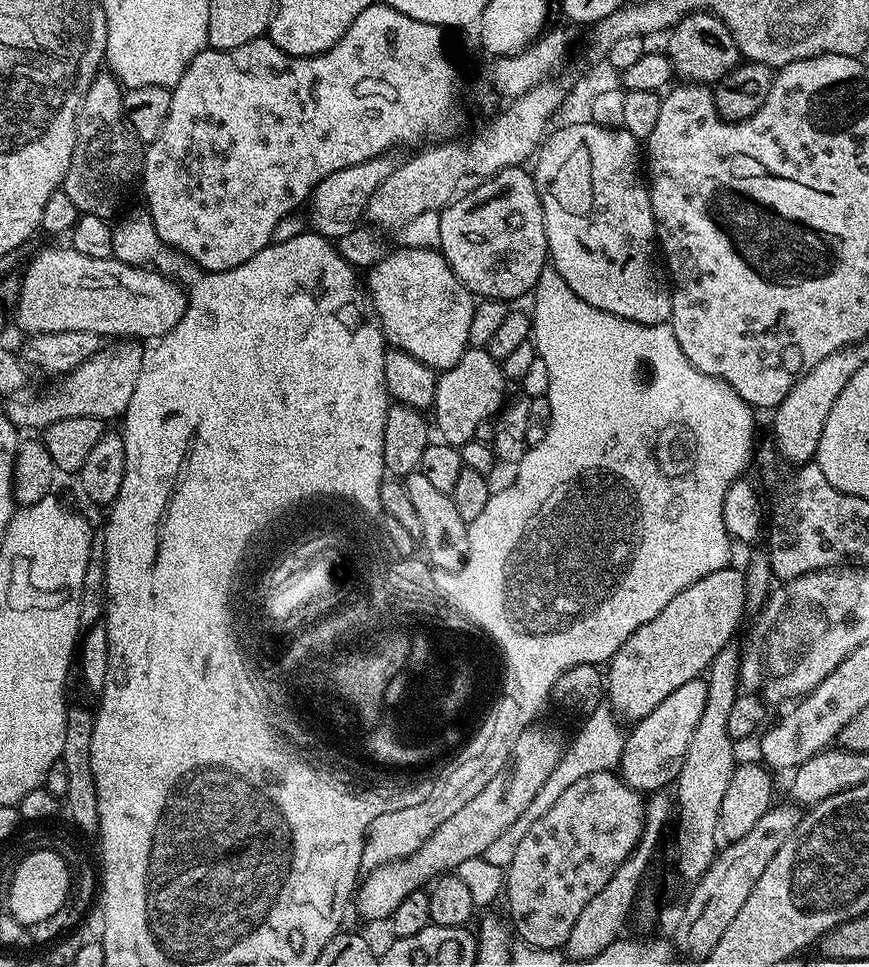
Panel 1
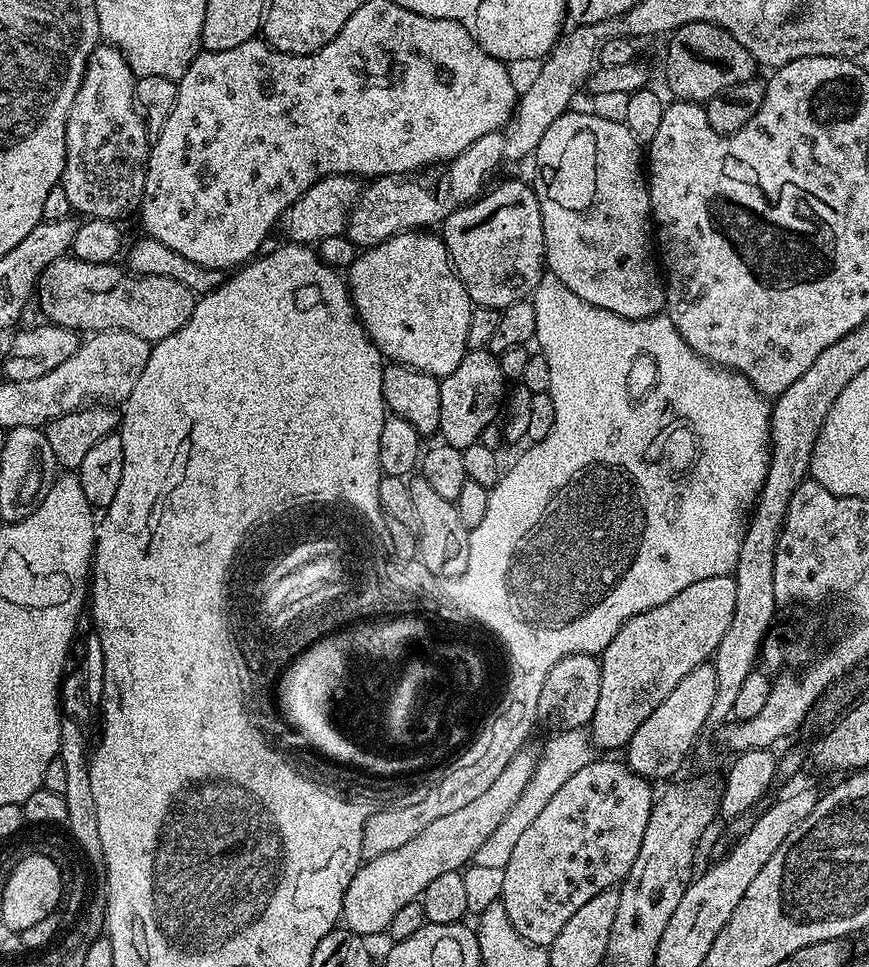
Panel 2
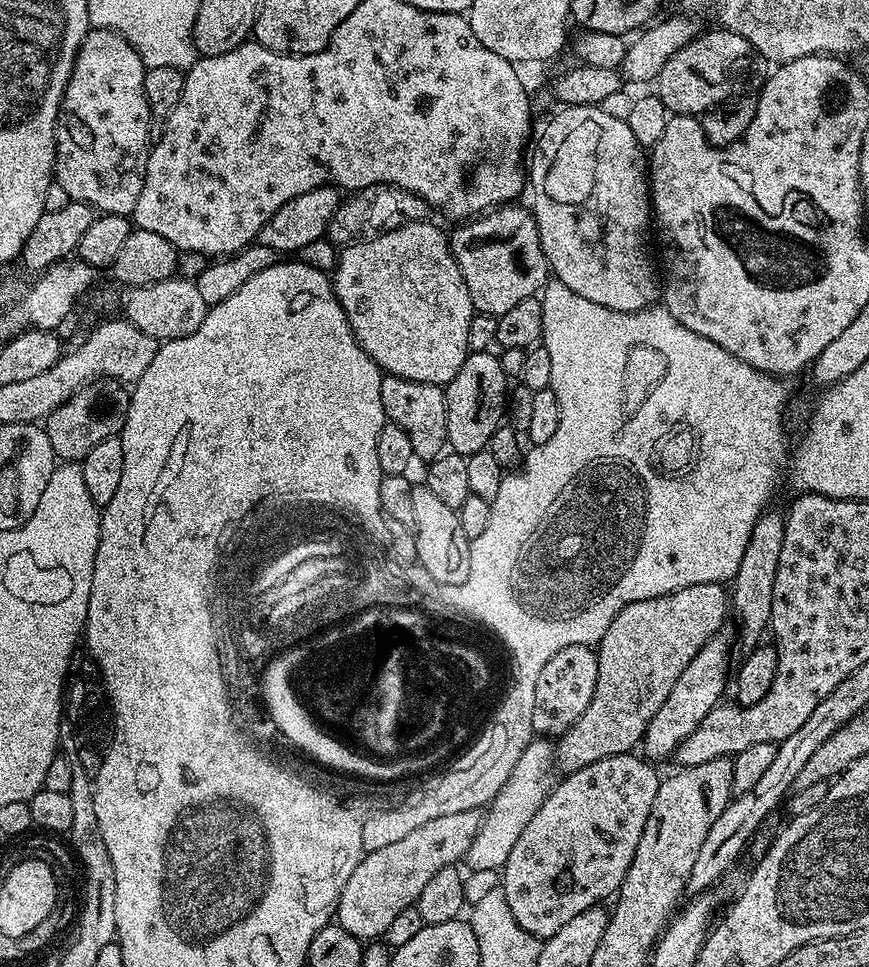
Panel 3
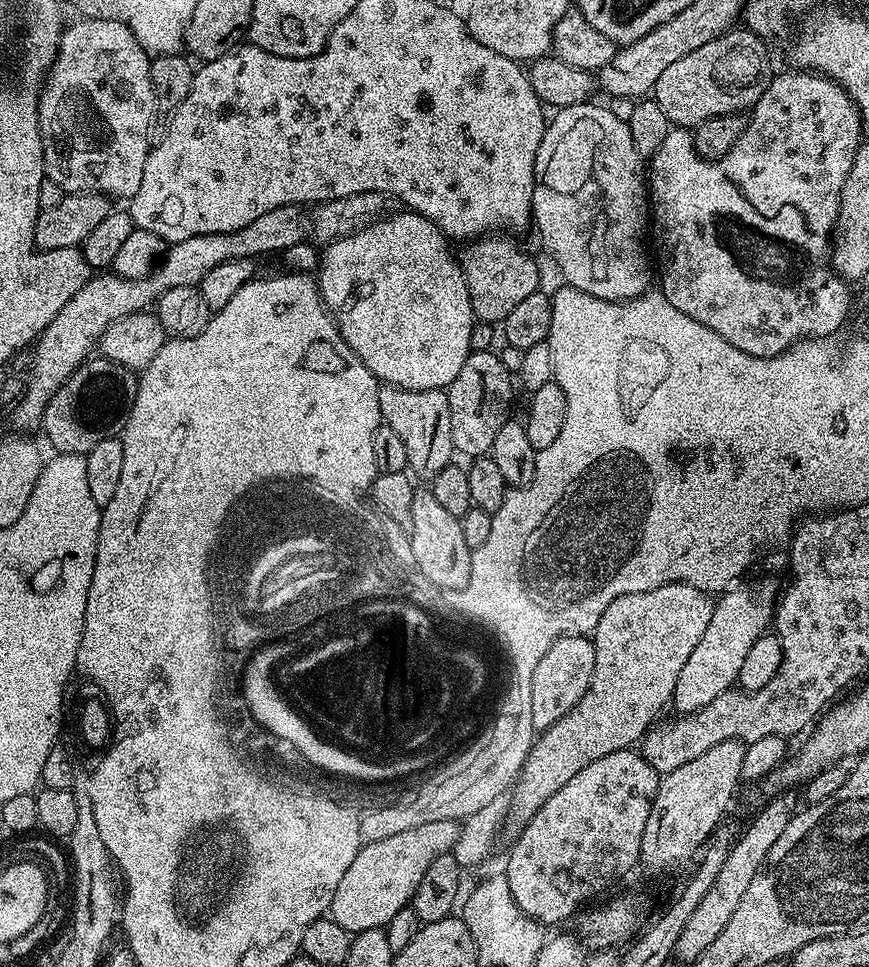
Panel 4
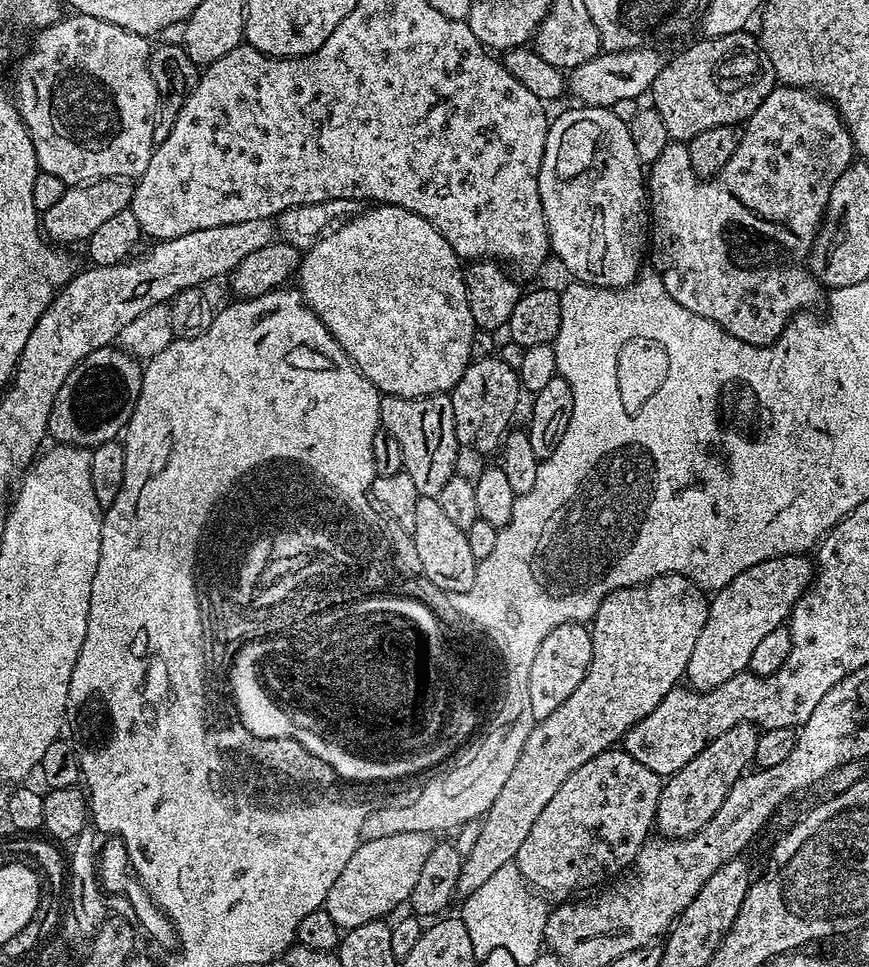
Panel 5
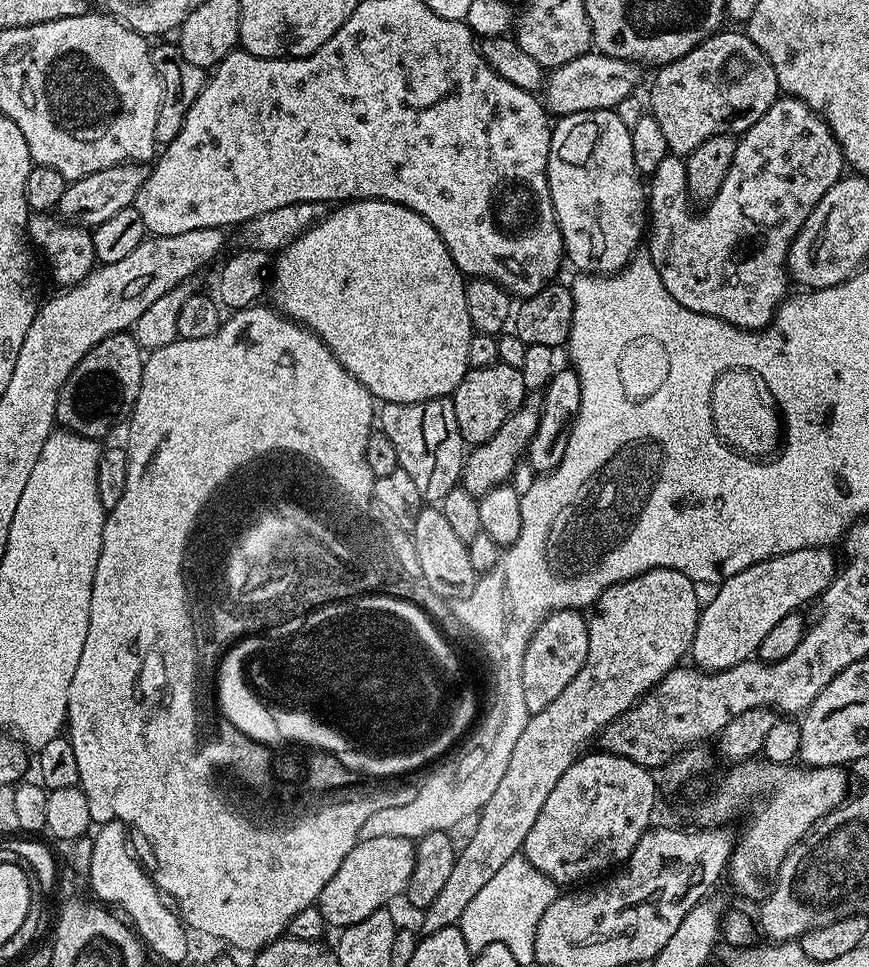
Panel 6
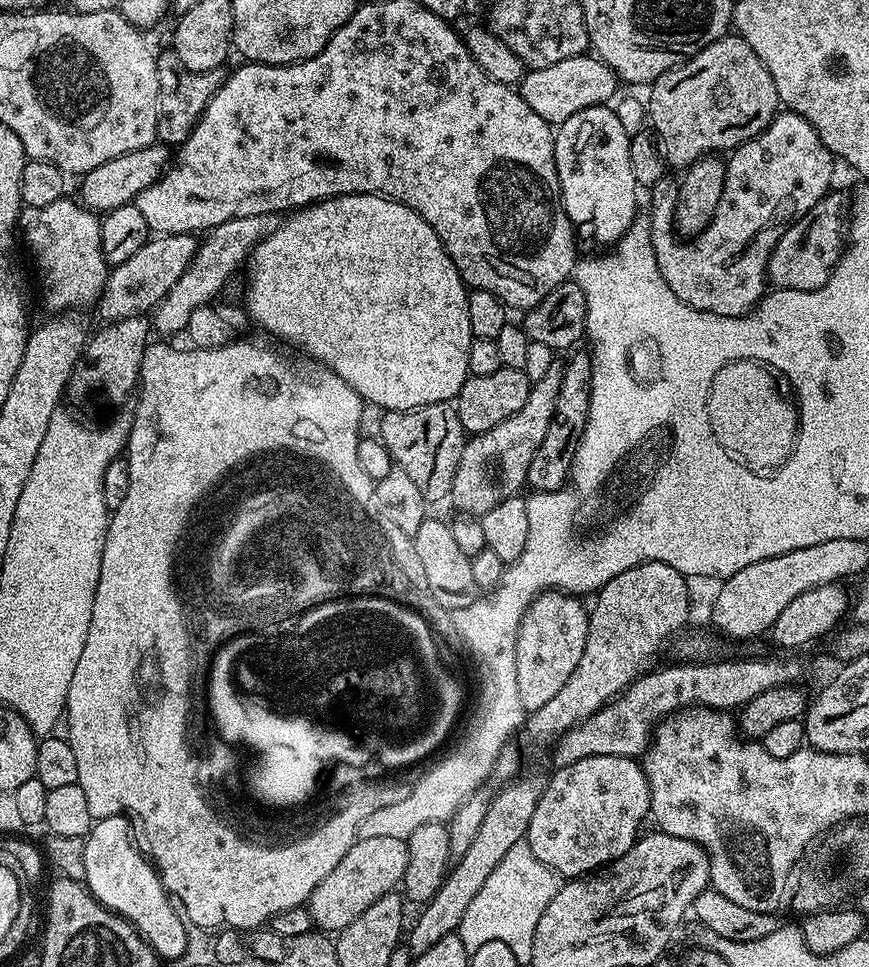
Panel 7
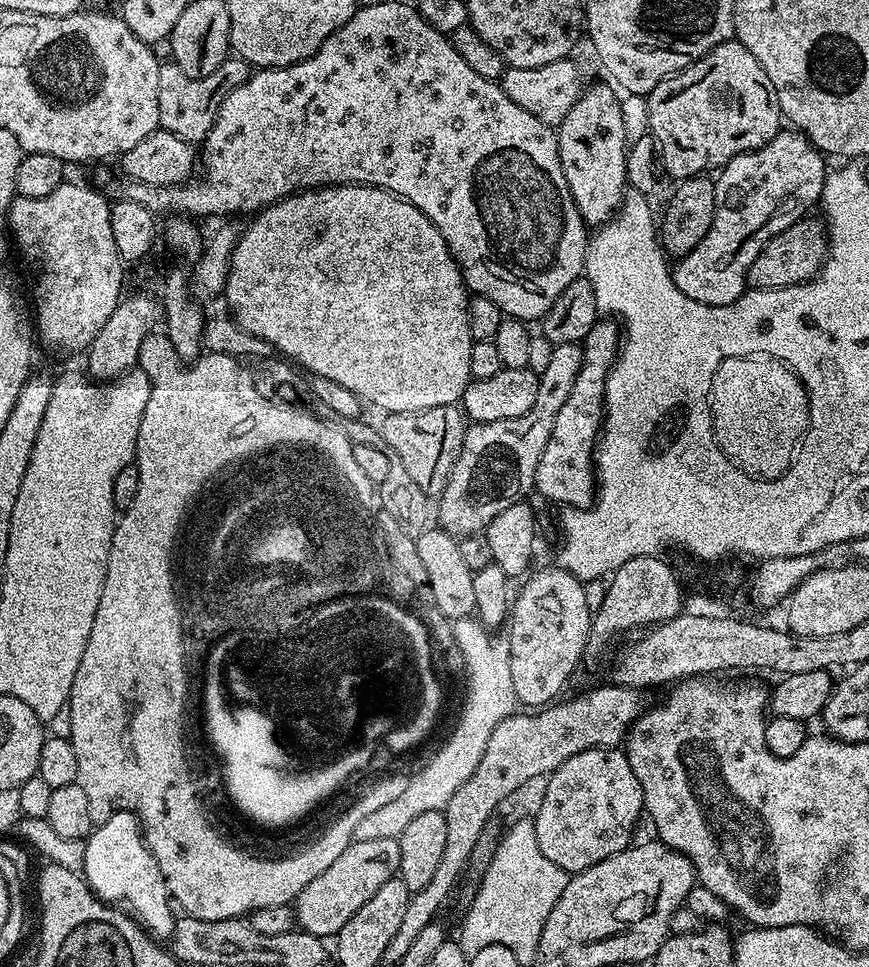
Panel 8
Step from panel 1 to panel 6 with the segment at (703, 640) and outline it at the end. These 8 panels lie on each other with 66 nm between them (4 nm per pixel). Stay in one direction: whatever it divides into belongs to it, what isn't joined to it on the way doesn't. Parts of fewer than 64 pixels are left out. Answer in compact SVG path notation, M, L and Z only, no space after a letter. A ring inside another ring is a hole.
M655 568L646 574L638 574L626 582L618 582L610 586L599 596L591 609L588 621L588 649L586 650L586 662L582 662L582 670L574 674L574 682L546 706L546 710L538 710L531 713L526 722L526 730L518 738L514 746L514 754L510 754L510 762L506 766L506 774L502 774L502 782L498 782L494 794L485 802L475 817L476 829L472 837L456 853L454 871L450 879L444 884L438 898L430 902L428 908L423 909L425 933L434 930L442 930L459 925L462 918L462 910L470 906L470 902L506 866L506 862L517 859L518 853L526 842L526 834L534 827L534 821L542 810L542 802L550 798L550 790L570 770L575 760L589 751L588 743L595 741L603 732L606 725L614 722L622 714L626 714L636 703L644 697L655 684L662 682L666 674L670 674L672 668L681 663L680 660L689 655L692 639L698 626L702 599L698 593L697 585L678 570L669 568Z

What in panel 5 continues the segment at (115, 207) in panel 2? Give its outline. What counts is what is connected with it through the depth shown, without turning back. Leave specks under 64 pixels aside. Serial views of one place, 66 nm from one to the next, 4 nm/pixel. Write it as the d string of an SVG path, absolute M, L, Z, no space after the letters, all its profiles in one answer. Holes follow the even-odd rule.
M79 14L68 15L65 15L54 26L43 28L40 32L35 33L34 39L36 41L32 44L32 53L17 68L16 65L14 68L16 109L20 112L22 122L34 142L37 169L46 174L54 174L54 178L62 178L62 182L66 186L88 184L92 180L135 181L150 166L150 158L154 151L154 145L157 143L154 138L154 130L156 129L156 118L160 106L160 95L148 65L148 57L150 55L149 41L138 34L130 34L126 30L122 30L122 26L114 26L110 22L102 22L102 18L90 18Z

